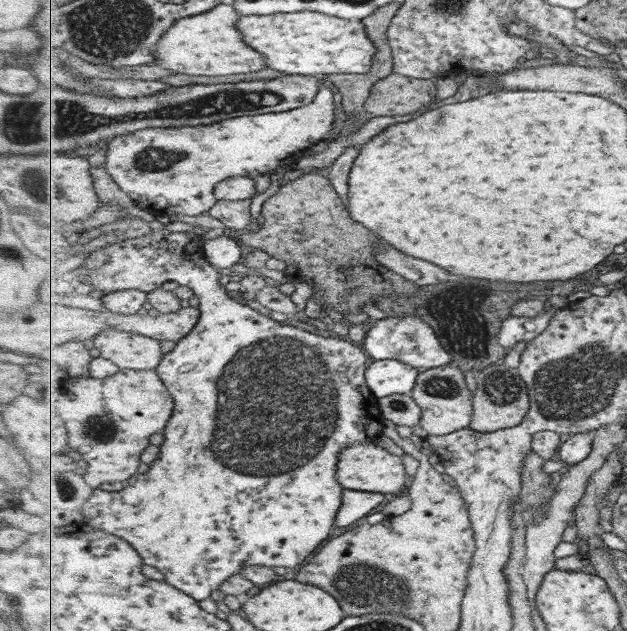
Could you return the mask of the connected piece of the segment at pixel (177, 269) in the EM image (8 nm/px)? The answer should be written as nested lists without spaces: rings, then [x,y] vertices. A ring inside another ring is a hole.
[[[157,220],[151,221],[150,227],[150,233],[138,238],[108,244],[107,247],[104,246],[92,252],[84,260],[65,264],[63,271],[63,286],[84,290],[95,289],[103,295],[124,291],[125,289],[151,292],[162,287],[166,281],[175,281],[179,285],[187,285],[192,289],[199,298],[201,308],[201,317],[195,328],[184,339],[177,342],[172,351],[164,355],[163,363],[156,370],[159,377],[163,379],[164,386],[167,386],[168,392],[175,399],[175,413],[172,414],[170,423],[168,423],[168,429],[163,431],[166,441],[160,447],[158,461],[150,467],[148,473],[138,473],[134,479],[130,479],[130,483],[126,482],[124,488],[119,492],[89,488],[90,495],[82,505],[83,516],[81,522],[87,528],[102,530],[131,542],[137,550],[140,549],[140,555],[144,557],[144,563],[157,567],[165,575],[166,582],[183,590],[184,593],[196,598],[197,601],[202,601],[202,599],[208,599],[216,589],[221,588],[227,579],[241,573],[245,564],[284,568],[296,567],[296,565],[302,566],[302,563],[316,551],[316,547],[320,547],[328,539],[328,535],[332,533],[332,529],[336,525],[340,507],[343,507],[343,487],[338,480],[340,451],[344,447],[354,447],[359,443],[374,443],[374,440],[382,435],[382,431],[384,431],[385,417],[382,410],[380,410],[379,399],[372,394],[372,390],[368,385],[367,370],[371,359],[361,344],[352,345],[344,339],[326,339],[325,336],[320,336],[320,334],[316,334],[310,329],[285,325],[280,321],[276,321],[272,315],[261,315],[246,304],[234,301],[226,293],[224,286],[219,286],[220,279],[218,277],[220,277],[220,273],[218,273],[216,266],[212,265],[205,256],[203,231],[194,228],[189,232],[170,233],[166,229],[166,225]],[[318,407],[320,409],[328,407],[330,413],[334,415],[334,419],[332,421],[318,421]]]

